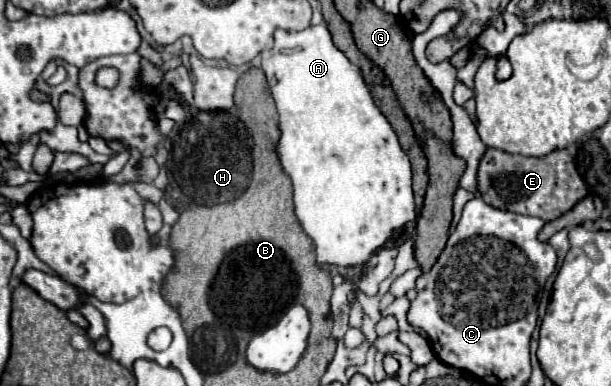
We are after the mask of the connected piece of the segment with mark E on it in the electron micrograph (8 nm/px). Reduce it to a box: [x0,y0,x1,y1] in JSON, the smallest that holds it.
[479,148,587,222]

